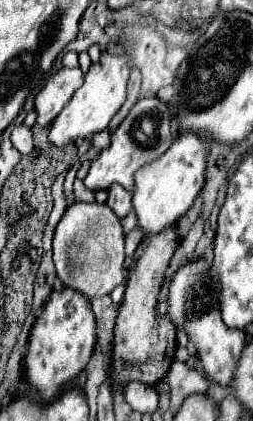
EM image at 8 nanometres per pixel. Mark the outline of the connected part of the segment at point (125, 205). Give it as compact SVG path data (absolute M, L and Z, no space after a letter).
M113 184L109 188L109 200L107 206L115 212L117 218L125 218L127 212L131 210L131 192L127 192L123 186Z

